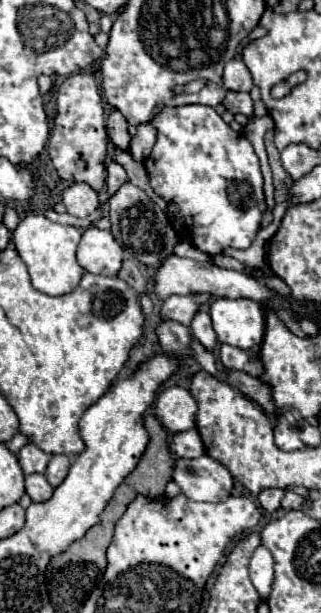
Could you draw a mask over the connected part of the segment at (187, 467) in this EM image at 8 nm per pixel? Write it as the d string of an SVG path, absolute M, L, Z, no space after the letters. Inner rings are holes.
M203 454L199 458L177 458L173 466L173 482L195 502L225 502L233 488L229 470Z

